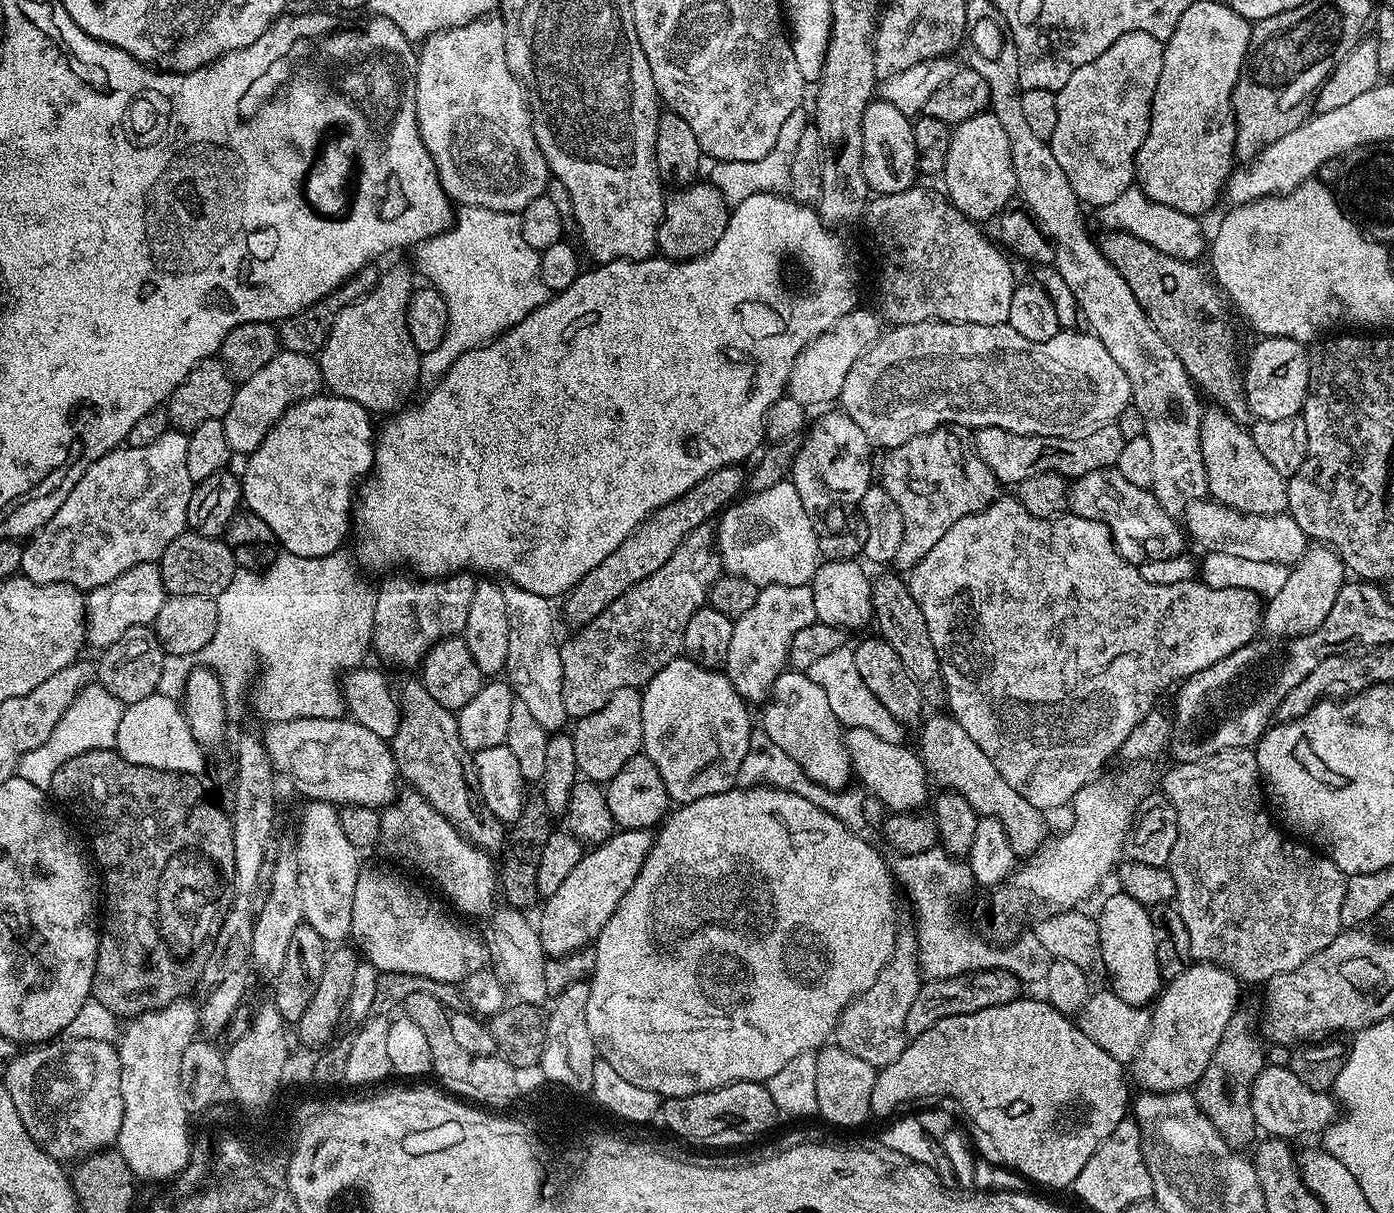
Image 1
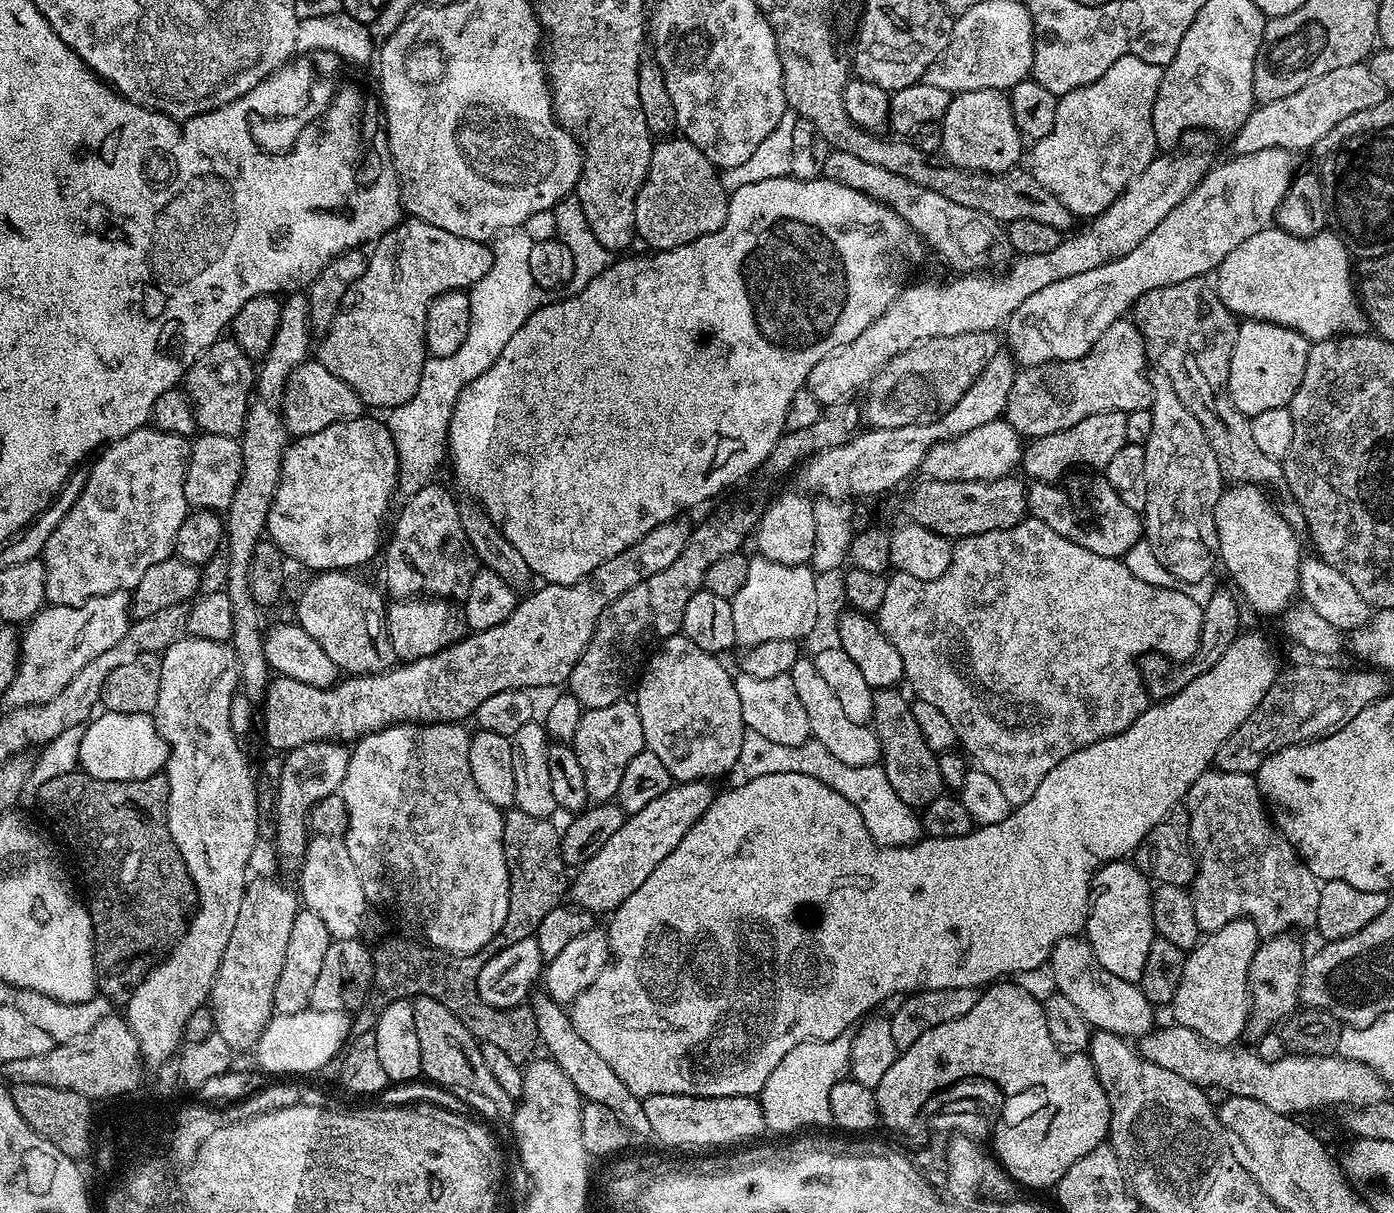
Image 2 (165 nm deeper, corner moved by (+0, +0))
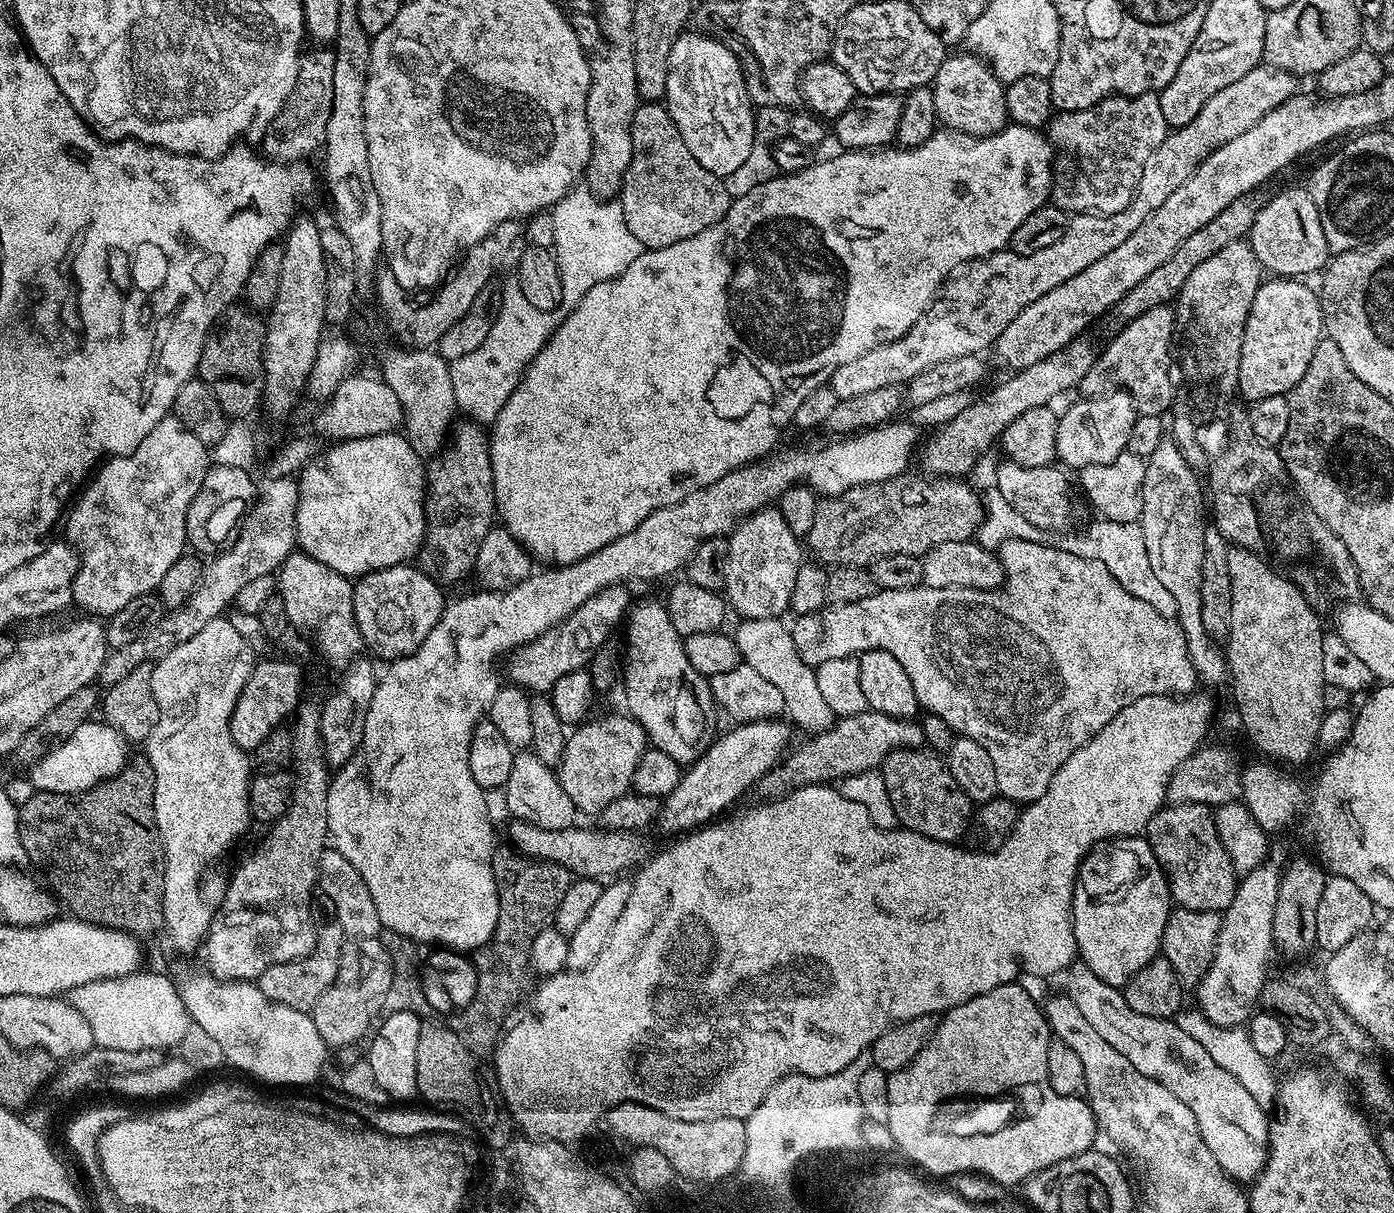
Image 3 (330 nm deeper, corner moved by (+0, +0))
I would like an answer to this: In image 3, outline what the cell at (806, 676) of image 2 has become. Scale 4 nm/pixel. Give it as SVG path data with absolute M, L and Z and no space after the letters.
M780 618L770 620L741 619L736 632L734 631L736 649L739 650L743 663L758 670L758 674L762 674L762 678L766 678L766 682L778 686L778 691L782 694L787 719L793 725L796 723L802 731L808 732L804 734L824 732L834 723L832 711L818 690L818 678L813 665L802 662L798 650L794 650L789 625L787 623L784 625L784 622Z

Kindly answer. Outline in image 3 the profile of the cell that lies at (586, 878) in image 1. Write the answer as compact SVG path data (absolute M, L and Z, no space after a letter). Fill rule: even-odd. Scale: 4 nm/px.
M783 719L755 720L749 724L732 726L725 736L709 743L681 775L678 786L663 797L658 828L664 832L684 834L715 821L739 796L755 789L770 769L785 755L789 725ZM784 724L785 725L784 725ZM709 747L709 748L708 748ZM708 748L708 749L707 749ZM717 815L717 816L716 816Z

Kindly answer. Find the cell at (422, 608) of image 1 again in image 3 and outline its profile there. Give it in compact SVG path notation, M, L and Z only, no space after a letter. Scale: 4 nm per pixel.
M457 423L451 429L450 439L426 464L424 540L418 553L418 567L433 580L446 586L462 579L467 572L469 575L475 569L478 546L482 546L482 538L486 538L486 534L494 526L494 517L497 515L494 474L488 453L489 433L485 429L483 432L476 425L479 423L464 423L468 424Z

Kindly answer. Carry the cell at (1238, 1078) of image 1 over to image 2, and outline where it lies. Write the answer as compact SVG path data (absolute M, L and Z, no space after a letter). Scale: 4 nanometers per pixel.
M1291 931L1279 932L1277 936L1261 939L1254 958L1250 962L1248 975L1248 1026L1247 1039L1255 1042L1273 1030L1279 1029L1284 1021L1297 1011L1300 1004L1300 983L1304 973L1306 951L1300 945L1299 935Z

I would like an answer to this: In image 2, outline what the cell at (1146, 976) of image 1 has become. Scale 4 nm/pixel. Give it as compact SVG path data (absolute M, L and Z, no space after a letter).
M1128 858L1111 860L1092 876L1086 921L1088 945L1094 950L1094 958L1098 958L1110 974L1131 984L1140 983L1146 954L1150 954L1150 946L1156 936L1156 927L1152 925L1152 890L1148 877Z

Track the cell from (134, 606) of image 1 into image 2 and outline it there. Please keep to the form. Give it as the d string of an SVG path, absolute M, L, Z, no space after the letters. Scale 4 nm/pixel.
M127 591L95 596L84 604L78 606L62 606L61 604L48 604L40 609L37 616L27 621L26 627L20 636L20 659L16 662L16 673L10 682L10 686L2 694L5 709L28 708L32 704L45 704L50 702L78 674L78 670L90 666L94 658L100 657L106 650L113 648L117 642L126 634L130 623L130 596Z

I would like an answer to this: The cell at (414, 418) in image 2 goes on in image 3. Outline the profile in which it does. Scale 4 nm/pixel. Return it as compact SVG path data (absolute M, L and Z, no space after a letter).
M505 283L499 305L492 316L490 334L486 334L482 346L463 358L451 361L450 382L454 382L457 409L463 414L465 412L468 418L496 417L502 406L506 406L506 398L510 398L512 391L520 384L528 363L540 353L542 346L546 346L561 319L559 311L543 312L530 306L519 283Z

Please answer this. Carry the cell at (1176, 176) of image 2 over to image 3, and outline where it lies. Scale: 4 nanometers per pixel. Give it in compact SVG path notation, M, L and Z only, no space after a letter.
M1261 66L1250 70L1246 78L1238 78L1238 82L1230 82L1230 86L1218 90L1218 94L1214 94L1214 98L1210 98L1210 102L1206 102L1202 110L1198 110L1198 114L1194 114L1194 118L1186 126L1169 131L1162 146L1158 146L1158 150L1150 154L1150 162L1146 162L1142 170L1140 187L1132 196L1130 206L1126 206L1126 210L1109 216L1073 215L1069 219L1066 234L1058 238L1054 246L1046 246L1046 250L1038 250L1038 254L1033 256L1023 256L1005 250L975 261L967 270L961 271L955 278L945 283L935 302L925 310L922 318L918 318L918 322L914 322L914 326L910 326L906 335L889 344L878 346L867 354L862 354L862 358L854 358L854 362L846 362L846 366L838 366L838 370L834 370L830 381L836 399L855 398L858 394L866 394L869 390L879 390L882 386L906 386L915 376L942 362L950 362L954 358L963 356L984 354L987 348L989 351L1002 334L1002 330L1006 330L1006 326L1010 326L1010 322L1014 322L1014 318L1018 318L1018 314L1022 314L1022 310L1026 310L1030 302L1038 302L1042 294L1050 294L1054 286L1062 286L1066 278L1074 278L1074 274L1082 274L1086 266L1098 262L1098 258L1106 258L1110 250L1122 246L1122 242L1126 242L1126 238L1130 238L1130 234L1134 234L1134 230L1138 230L1138 226L1142 226L1142 222L1146 222L1146 218L1150 218L1150 214L1154 214L1154 210L1158 210L1158 206L1162 206L1162 202L1166 202L1166 198L1170 198L1170 194L1174 194L1174 190L1178 190L1178 186L1182 186L1182 182L1186 182L1186 178L1194 174L1196 167L1208 157L1210 152L1226 146L1226 142L1238 138L1238 134L1246 134L1246 130L1262 122L1262 118L1266 118L1270 110L1282 106L1282 102L1297 95L1296 84L1298 84L1297 77L1291 76L1286 70Z

